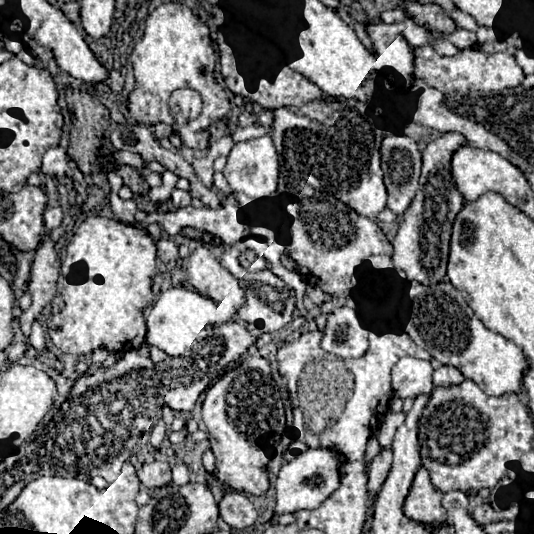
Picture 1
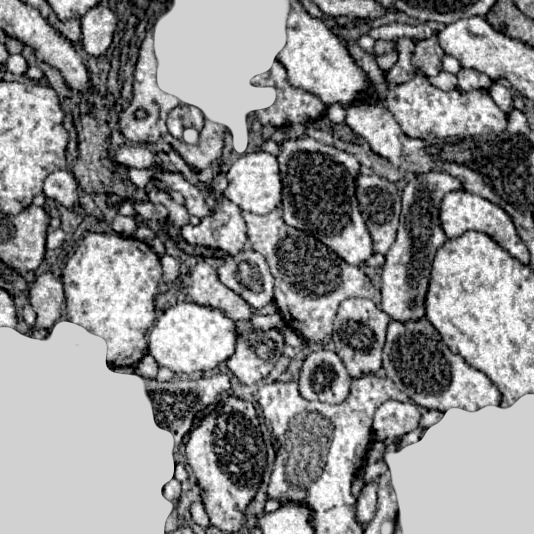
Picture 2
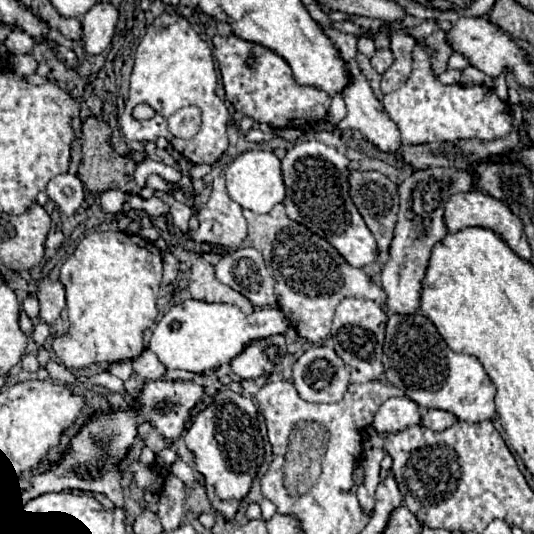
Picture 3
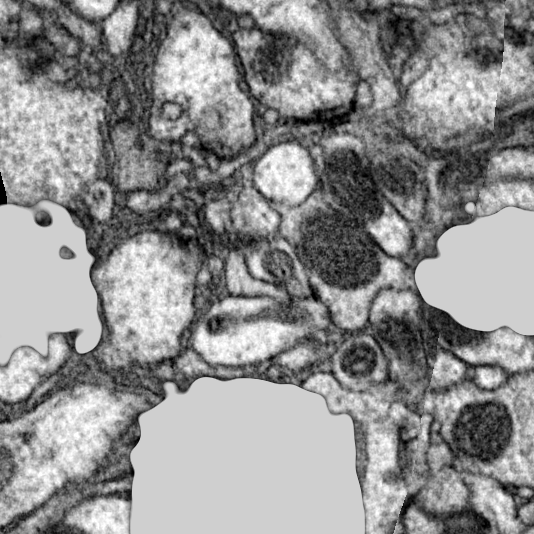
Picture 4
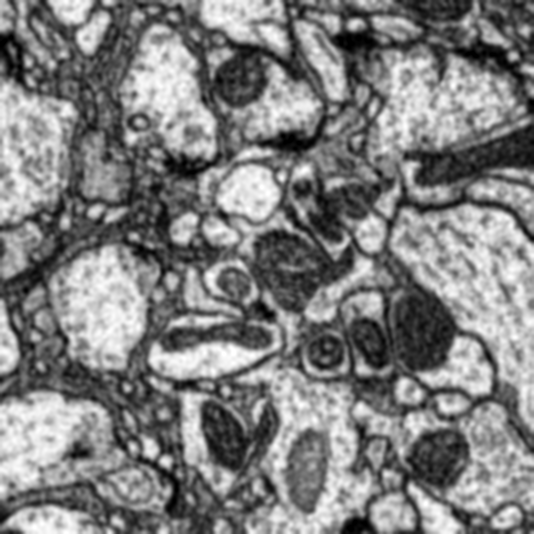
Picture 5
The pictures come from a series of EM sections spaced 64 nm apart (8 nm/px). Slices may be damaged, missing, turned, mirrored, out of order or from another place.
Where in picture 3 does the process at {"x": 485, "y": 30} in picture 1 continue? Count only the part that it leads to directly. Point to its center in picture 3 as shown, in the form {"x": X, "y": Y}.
{"x": 471, "y": 76}

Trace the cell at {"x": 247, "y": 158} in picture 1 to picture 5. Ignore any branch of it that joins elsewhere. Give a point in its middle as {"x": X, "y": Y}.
{"x": 251, "y": 190}

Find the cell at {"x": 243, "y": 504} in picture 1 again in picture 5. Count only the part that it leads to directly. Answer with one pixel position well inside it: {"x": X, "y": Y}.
{"x": 223, "y": 532}

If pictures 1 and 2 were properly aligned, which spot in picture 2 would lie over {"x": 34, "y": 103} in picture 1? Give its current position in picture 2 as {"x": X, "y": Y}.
{"x": 34, "y": 124}

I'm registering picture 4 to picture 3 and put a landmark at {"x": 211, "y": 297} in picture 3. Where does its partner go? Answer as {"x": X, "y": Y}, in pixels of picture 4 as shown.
{"x": 247, "y": 293}

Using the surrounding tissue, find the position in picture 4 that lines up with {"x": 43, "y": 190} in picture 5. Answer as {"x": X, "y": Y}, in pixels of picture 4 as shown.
{"x": 81, "y": 182}

